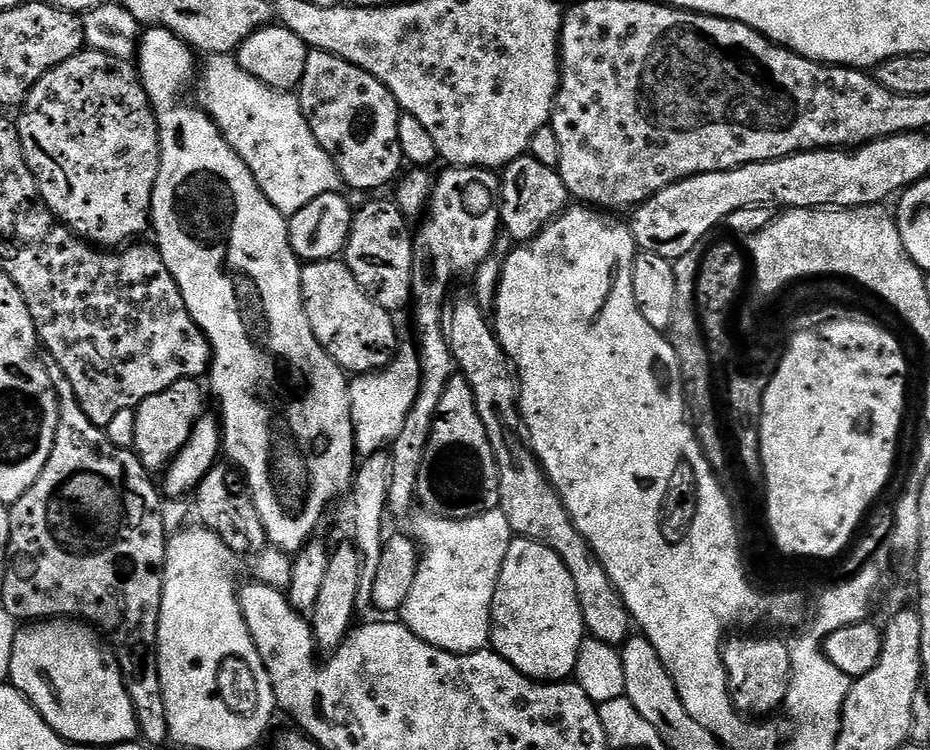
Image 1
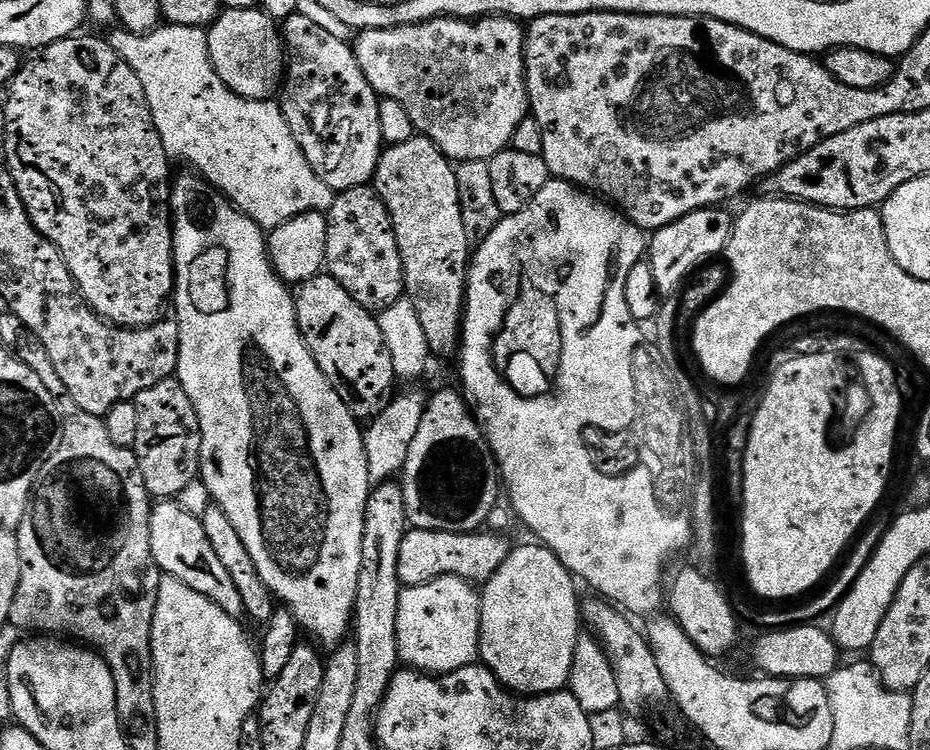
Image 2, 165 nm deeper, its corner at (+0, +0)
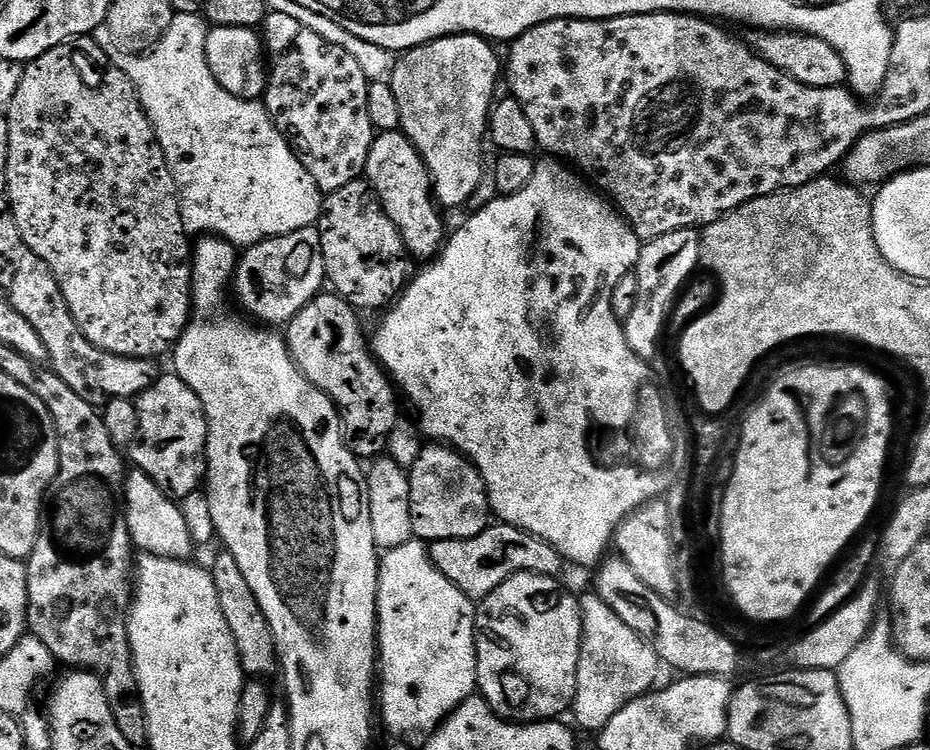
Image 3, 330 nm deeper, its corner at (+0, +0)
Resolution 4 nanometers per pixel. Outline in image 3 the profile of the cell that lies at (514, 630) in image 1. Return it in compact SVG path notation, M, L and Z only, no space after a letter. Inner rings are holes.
M519 572L498 590L486 597L485 600L479 601L476 608L476 683L478 685L479 695L483 696L486 703L497 712L504 720L511 720L521 724L533 724L535 720L555 720L563 717L563 712L567 713L572 707L576 697L576 683L578 682L578 658L580 657L580 643L582 642L582 618L580 617L580 601L574 595L571 596L566 589L560 585L561 581L554 576L543 576L533 572Z

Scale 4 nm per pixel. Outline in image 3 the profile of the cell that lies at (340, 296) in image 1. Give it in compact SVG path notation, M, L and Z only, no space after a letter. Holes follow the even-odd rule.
M321 294L286 325L288 349L298 370L335 402L349 450L361 461L383 453L398 417L397 389L372 355L369 337L360 329L357 309L335 294Z

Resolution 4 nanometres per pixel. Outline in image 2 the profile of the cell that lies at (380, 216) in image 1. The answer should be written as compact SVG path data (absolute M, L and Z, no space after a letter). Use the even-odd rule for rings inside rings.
M375 187L351 188L339 193L326 215L328 237L324 262L327 275L334 277L354 302L373 314L394 306L405 295L402 258L398 254L392 219Z

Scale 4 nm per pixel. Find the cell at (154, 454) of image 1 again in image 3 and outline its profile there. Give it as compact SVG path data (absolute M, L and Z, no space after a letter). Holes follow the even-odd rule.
M164 374L135 402L138 434L130 445L133 465L177 502L201 491L208 474L208 419L198 394L180 376Z

